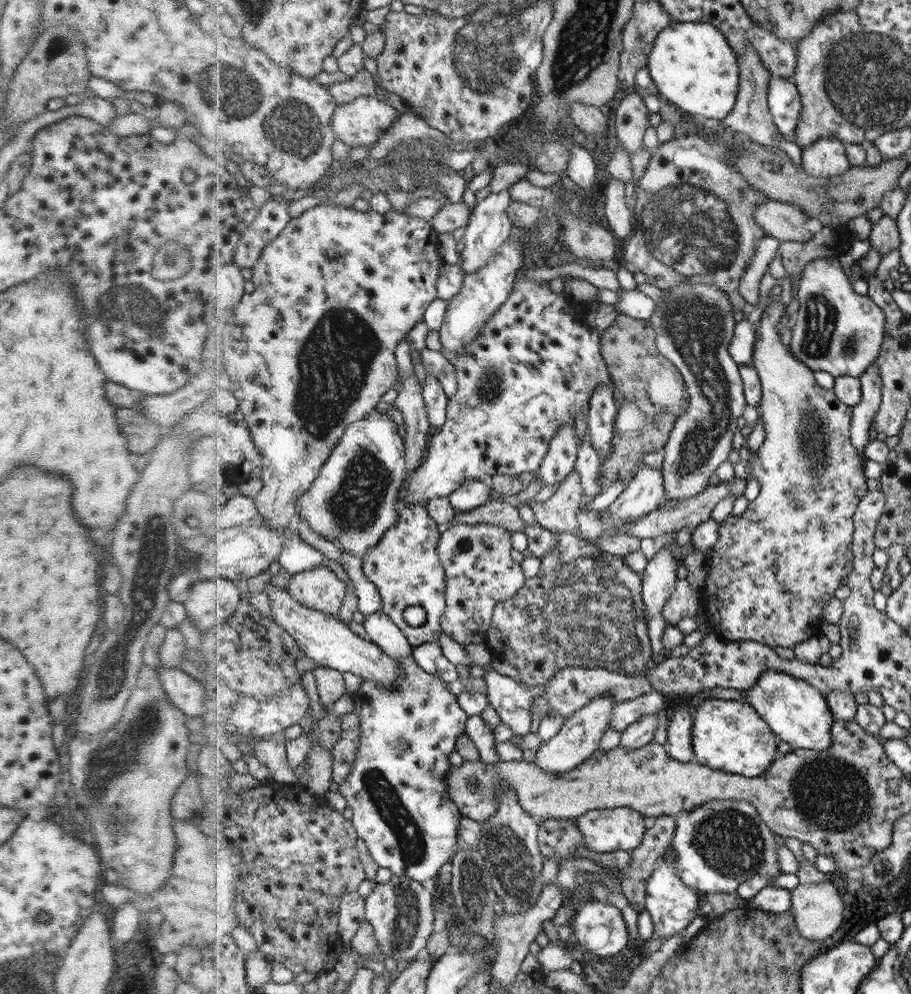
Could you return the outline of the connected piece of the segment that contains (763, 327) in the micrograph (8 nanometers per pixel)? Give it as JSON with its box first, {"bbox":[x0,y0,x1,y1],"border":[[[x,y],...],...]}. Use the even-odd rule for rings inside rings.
{"bbox":[703,294,869,649],"border":[[[769,294],[768,307],[763,313],[762,320],[756,327],[757,339],[754,347],[752,366],[757,370],[761,380],[762,399],[757,406],[757,411],[762,426],[764,426],[765,438],[764,443],[756,452],[756,461],[749,468],[749,476],[756,479],[761,486],[761,491],[746,509],[744,514],[738,518],[730,516],[728,520],[720,522],[718,527],[718,539],[714,542],[710,551],[710,567],[706,584],[703,592],[706,592],[708,598],[708,609],[705,609],[706,622],[713,632],[718,632],[722,637],[730,641],[747,640],[761,642],[770,648],[782,646],[782,648],[793,649],[797,644],[808,640],[814,635],[820,634],[823,617],[822,610],[828,604],[828,600],[835,596],[836,590],[847,584],[849,574],[852,572],[852,516],[855,508],[859,505],[862,497],[869,491],[866,490],[866,476],[864,476],[864,460],[860,458],[860,453],[851,442],[851,419],[853,408],[847,406],[839,396],[836,396],[834,390],[827,390],[815,381],[815,375],[803,362],[800,362],[794,354],[791,353],[789,346],[784,346],[781,336],[776,332],[776,325],[780,324],[780,318],[786,309],[786,304],[780,298],[772,298]]]}

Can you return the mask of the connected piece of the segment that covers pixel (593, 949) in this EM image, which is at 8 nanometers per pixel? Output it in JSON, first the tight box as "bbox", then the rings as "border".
{"bbox":[572,901,628,958],"border":[[[586,901],[582,908],[576,912],[572,920],[573,935],[582,947],[591,952],[595,958],[609,957],[619,954],[628,944],[628,928],[622,918],[618,907],[599,901]]]}

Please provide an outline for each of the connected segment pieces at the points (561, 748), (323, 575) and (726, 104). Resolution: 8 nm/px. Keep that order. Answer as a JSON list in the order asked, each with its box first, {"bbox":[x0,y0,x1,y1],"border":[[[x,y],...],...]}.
[{"bbox":[534,695,615,775],"border":[[[608,695],[594,697],[583,707],[580,707],[580,710],[566,717],[560,731],[555,736],[542,742],[540,749],[537,750],[534,763],[553,775],[572,770],[582,764],[584,760],[598,750],[604,732],[609,729],[615,703],[614,697]]]},{"bbox":[288,565,347,615],"border":[[[325,565],[299,572],[290,580],[288,588],[298,602],[330,615],[342,610],[347,590],[347,583]]]},{"bbox":[648,22,739,123],"border":[[[672,22],[659,32],[654,47],[648,71],[662,98],[686,113],[708,118],[711,123],[719,123],[730,114],[739,89],[738,56],[718,28],[703,22]]]}]

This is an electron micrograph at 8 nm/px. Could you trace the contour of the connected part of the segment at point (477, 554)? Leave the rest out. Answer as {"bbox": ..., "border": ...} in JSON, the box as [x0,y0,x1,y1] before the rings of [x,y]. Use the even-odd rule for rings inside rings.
{"bbox":[438,523,524,645],"border":[[[492,523],[458,524],[452,525],[440,539],[438,550],[449,578],[449,605],[443,629],[461,645],[484,642],[494,620],[494,606],[512,598],[524,586],[522,568],[512,560],[510,531],[506,529]]]}

